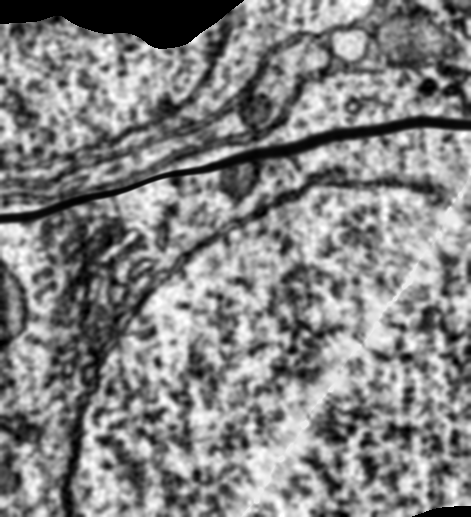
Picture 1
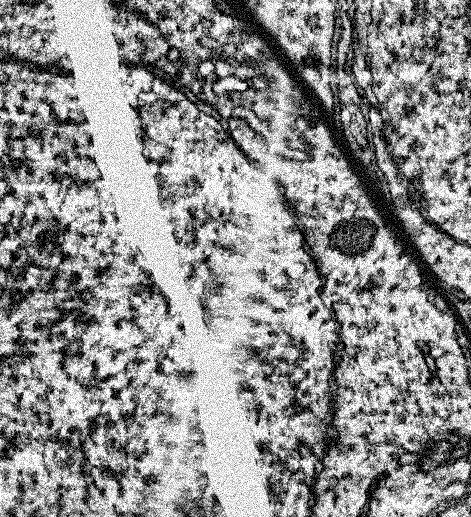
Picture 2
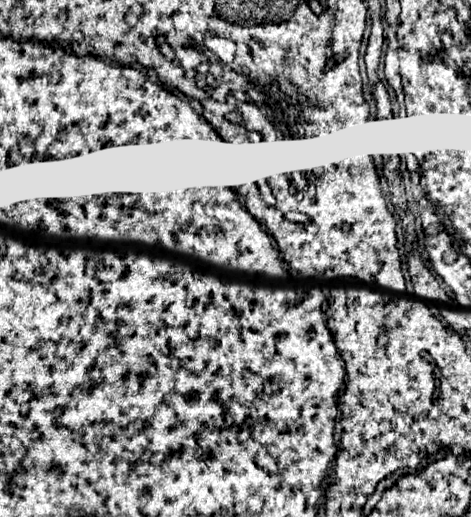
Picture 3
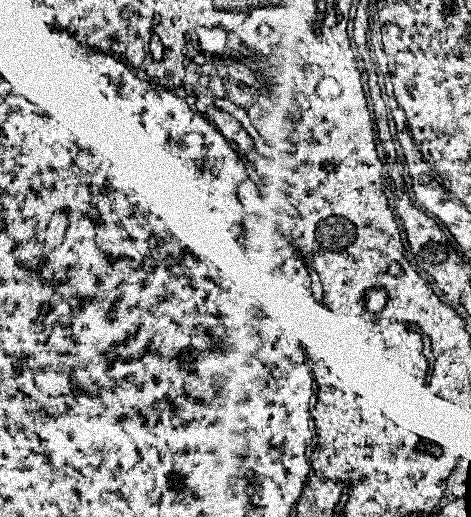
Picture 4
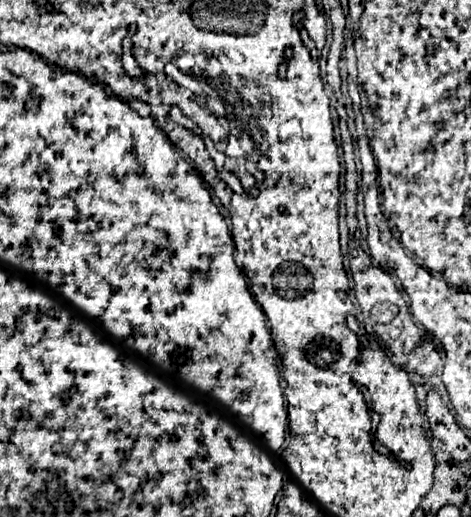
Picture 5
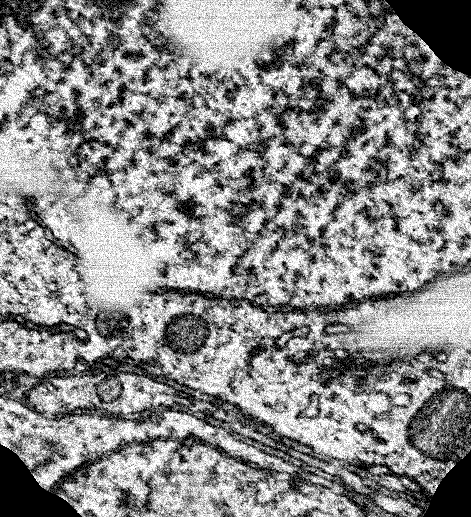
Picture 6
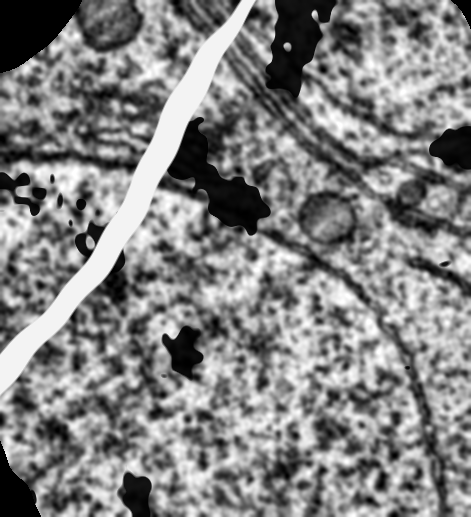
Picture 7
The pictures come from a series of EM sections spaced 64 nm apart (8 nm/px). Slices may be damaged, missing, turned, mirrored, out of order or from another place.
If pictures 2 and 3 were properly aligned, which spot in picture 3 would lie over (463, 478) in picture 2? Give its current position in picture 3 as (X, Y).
(457, 501)

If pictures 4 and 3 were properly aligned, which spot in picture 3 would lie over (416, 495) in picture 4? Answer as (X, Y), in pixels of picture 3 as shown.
(448, 491)

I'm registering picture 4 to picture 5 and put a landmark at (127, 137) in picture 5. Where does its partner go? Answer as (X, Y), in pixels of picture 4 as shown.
(163, 114)

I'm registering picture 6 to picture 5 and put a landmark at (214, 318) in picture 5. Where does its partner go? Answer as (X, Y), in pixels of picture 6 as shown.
(199, 250)

